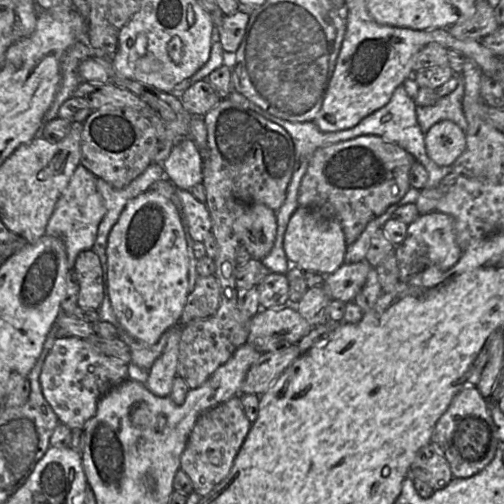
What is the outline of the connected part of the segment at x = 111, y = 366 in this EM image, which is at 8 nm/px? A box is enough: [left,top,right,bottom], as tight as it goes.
[40,336,128,430]

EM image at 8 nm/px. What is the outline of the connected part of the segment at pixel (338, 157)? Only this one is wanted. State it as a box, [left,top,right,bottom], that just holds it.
[298,135,415,245]

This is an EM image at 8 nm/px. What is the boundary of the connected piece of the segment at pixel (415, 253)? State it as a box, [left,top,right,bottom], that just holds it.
[395,211,463,282]

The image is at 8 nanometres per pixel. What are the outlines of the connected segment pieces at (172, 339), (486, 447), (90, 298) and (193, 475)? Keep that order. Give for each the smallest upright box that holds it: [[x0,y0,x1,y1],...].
[[145,325,181,397],[431,386,500,478],[74,250,103,310],[180,395,251,497]]

